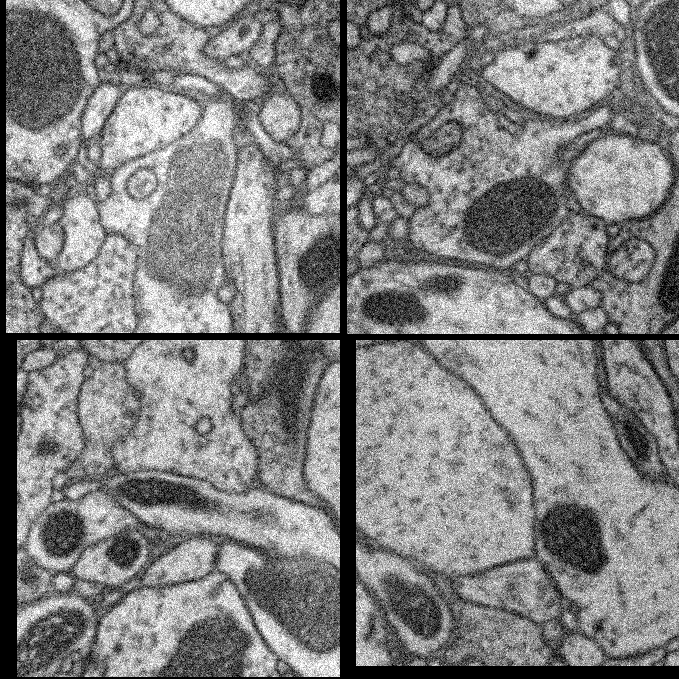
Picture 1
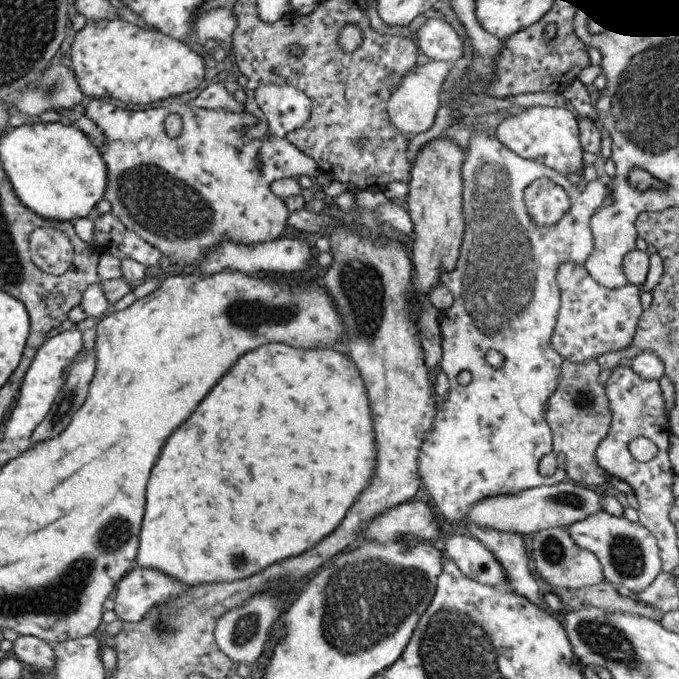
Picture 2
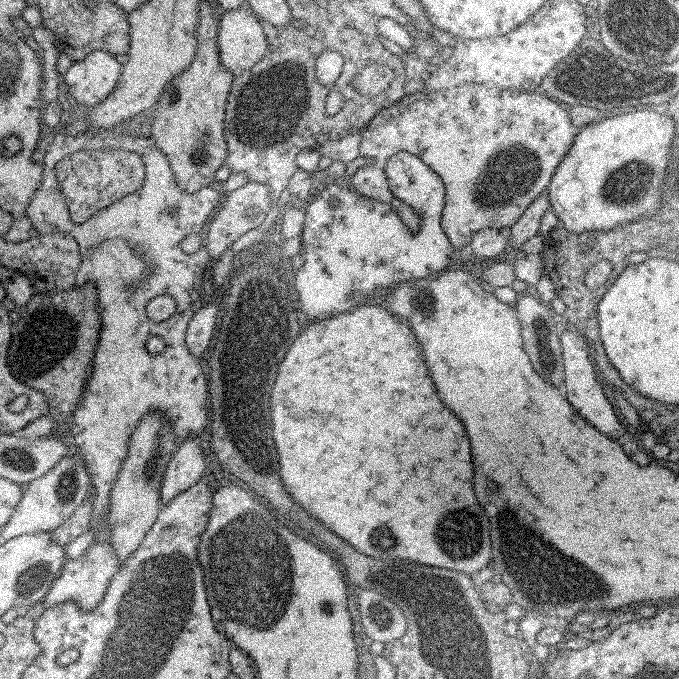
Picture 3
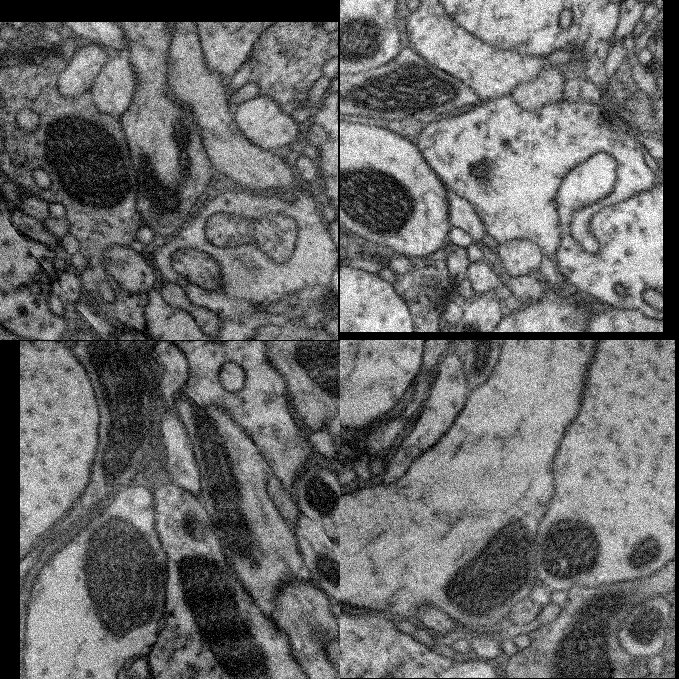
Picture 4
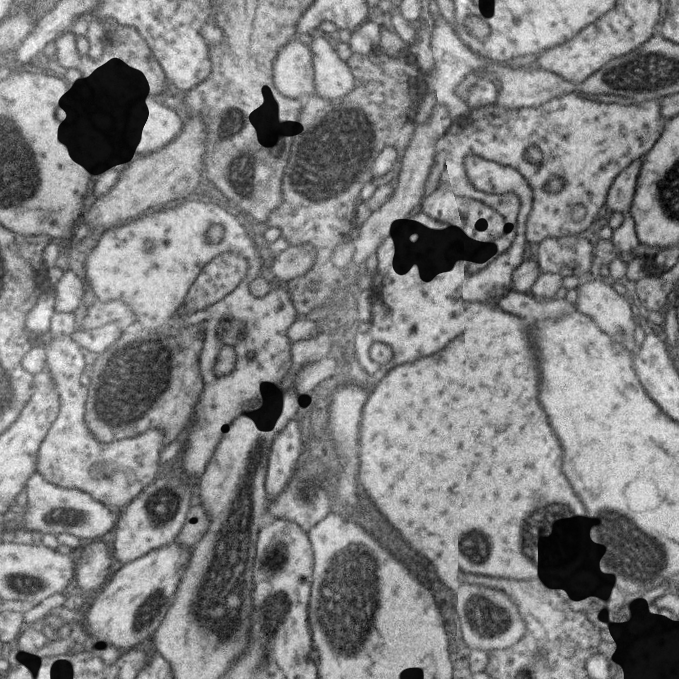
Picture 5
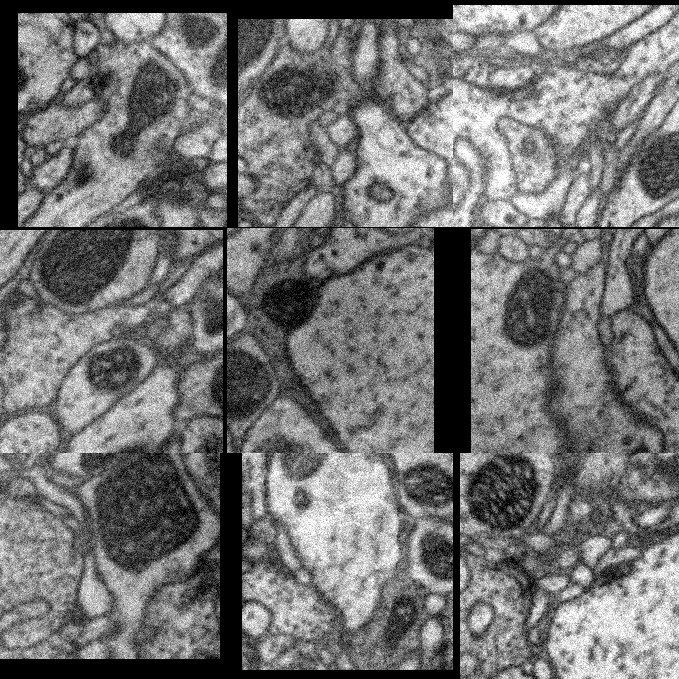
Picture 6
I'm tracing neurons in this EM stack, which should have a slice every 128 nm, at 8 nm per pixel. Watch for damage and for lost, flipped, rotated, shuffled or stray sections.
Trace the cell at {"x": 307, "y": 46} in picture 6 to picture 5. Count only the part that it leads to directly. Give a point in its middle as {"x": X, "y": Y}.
{"x": 331, "y": 79}

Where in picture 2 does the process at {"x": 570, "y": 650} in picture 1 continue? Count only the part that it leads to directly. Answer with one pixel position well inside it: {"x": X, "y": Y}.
{"x": 80, "y": 676}

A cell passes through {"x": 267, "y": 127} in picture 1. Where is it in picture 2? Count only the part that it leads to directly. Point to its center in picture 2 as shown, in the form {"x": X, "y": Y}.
{"x": 415, "y": 100}

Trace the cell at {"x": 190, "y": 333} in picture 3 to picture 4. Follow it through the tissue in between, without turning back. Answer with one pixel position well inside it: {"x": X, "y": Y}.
{"x": 174, "y": 360}

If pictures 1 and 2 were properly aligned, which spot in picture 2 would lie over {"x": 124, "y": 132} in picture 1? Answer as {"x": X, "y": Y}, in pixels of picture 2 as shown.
{"x": 567, "y": 149}

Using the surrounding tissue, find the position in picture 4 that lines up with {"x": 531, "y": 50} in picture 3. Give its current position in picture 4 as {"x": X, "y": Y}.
{"x": 472, "y": 62}

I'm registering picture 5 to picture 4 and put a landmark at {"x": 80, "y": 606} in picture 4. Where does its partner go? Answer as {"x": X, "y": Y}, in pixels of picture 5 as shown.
{"x": 389, "y": 638}

